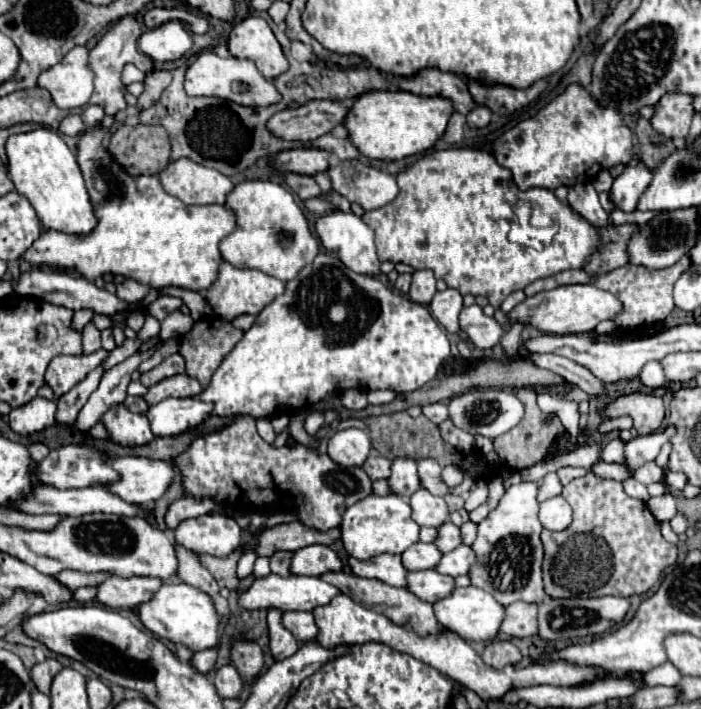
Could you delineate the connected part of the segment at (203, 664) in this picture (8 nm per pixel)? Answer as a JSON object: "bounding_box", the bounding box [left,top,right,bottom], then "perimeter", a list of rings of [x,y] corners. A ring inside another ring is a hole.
{"bounding_box":[193,651,217,675],"perimeter":[[[199,651],[193,657],[193,665],[197,667],[197,671],[201,671],[203,675],[207,675],[213,669],[215,659],[217,659],[217,651]]]}

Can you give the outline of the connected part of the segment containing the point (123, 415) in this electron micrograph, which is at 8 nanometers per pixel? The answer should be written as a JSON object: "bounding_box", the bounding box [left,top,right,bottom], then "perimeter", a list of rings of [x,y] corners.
{"bounding_box":[103,405,155,447],"perimeter":[[[123,405],[107,411],[103,415],[103,423],[111,433],[111,439],[123,447],[139,447],[155,439],[149,419],[145,415],[131,413]]]}

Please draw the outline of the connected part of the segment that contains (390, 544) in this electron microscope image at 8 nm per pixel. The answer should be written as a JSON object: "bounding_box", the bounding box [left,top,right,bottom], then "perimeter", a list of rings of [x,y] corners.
{"bounding_box":[341,495,419,559],"perimeter":[[[369,495],[351,505],[343,515],[341,541],[353,559],[371,559],[383,553],[403,553],[419,541],[419,525],[411,519],[409,503],[399,495]]]}

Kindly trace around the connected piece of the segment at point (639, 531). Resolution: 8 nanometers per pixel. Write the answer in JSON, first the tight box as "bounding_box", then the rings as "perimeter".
{"bounding_box":[541,471,677,599],"perimeter":[[[593,471],[573,479],[563,487],[563,497],[573,509],[573,523],[563,531],[543,531],[541,541],[545,547],[543,557],[543,587],[549,597],[569,599],[569,597],[605,597],[605,595],[641,595],[649,591],[661,573],[677,563],[677,547],[667,543],[661,535],[659,521],[651,515],[643,501],[629,497],[621,481],[601,479]]]}

